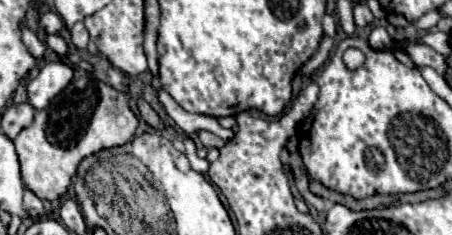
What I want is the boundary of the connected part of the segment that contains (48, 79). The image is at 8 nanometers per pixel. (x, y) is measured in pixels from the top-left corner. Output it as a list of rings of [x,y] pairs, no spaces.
[[[50,62],[50,64],[42,66],[38,78],[34,78],[28,84],[28,104],[32,104],[34,110],[44,110],[50,104],[50,100],[68,86],[70,80],[72,80],[72,68],[66,62]]]

